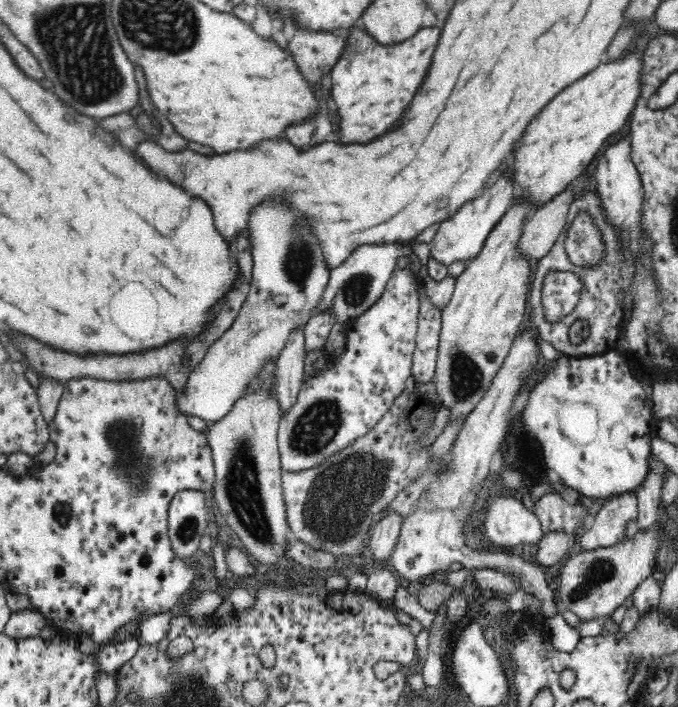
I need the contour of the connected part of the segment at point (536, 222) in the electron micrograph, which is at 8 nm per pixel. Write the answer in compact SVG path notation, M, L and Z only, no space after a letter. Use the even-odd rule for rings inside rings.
M572 188L564 189L530 216L521 236L520 247L524 249L525 256L530 256L530 259L536 261L548 254L565 230L567 214L576 197L578 196L574 195Z

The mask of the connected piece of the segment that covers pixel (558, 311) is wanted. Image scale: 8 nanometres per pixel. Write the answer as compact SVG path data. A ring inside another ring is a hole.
M557 272L545 278L542 304L549 320L560 320L570 314L581 302L585 281L574 273Z

